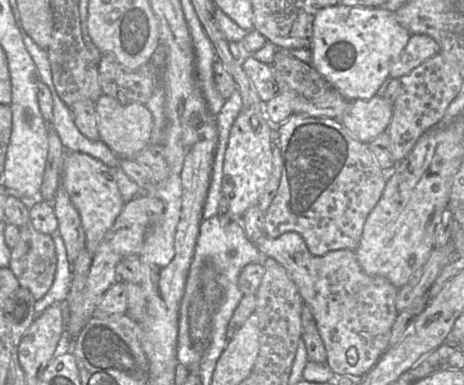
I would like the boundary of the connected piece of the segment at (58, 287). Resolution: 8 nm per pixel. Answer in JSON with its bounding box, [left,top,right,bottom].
[35,234,71,315]

